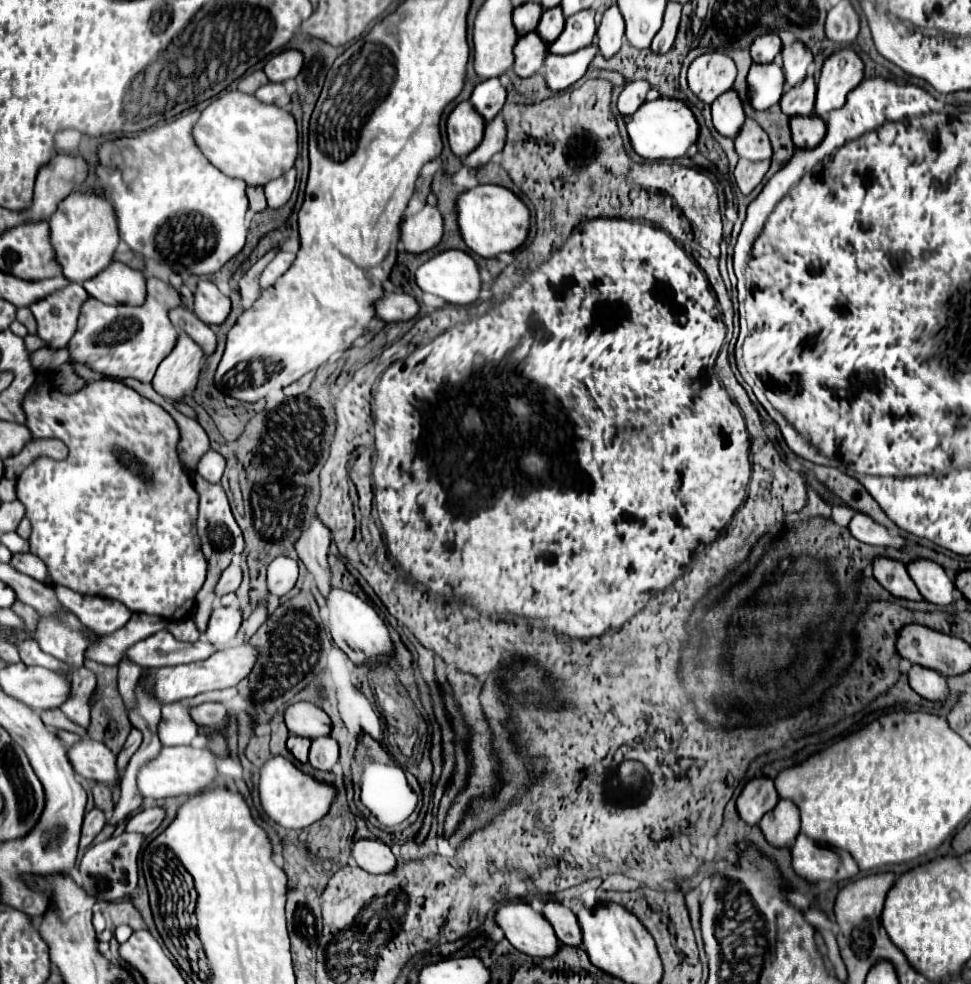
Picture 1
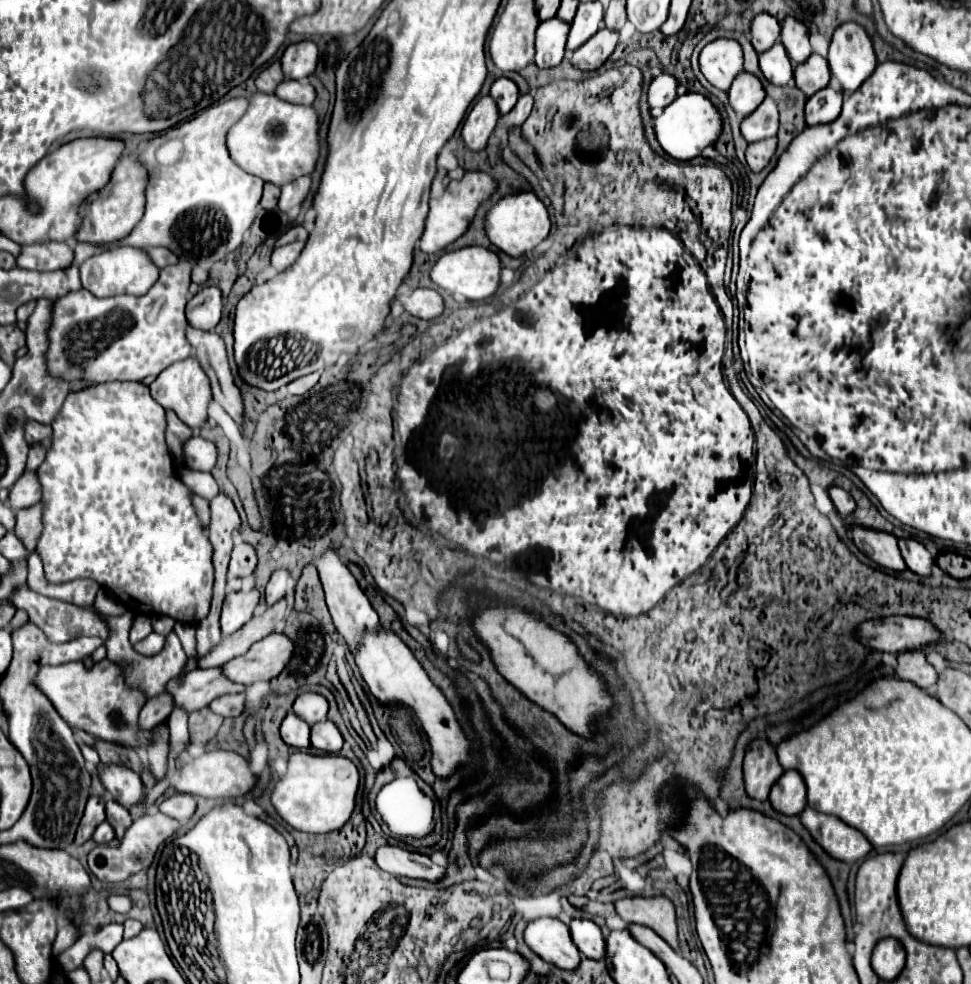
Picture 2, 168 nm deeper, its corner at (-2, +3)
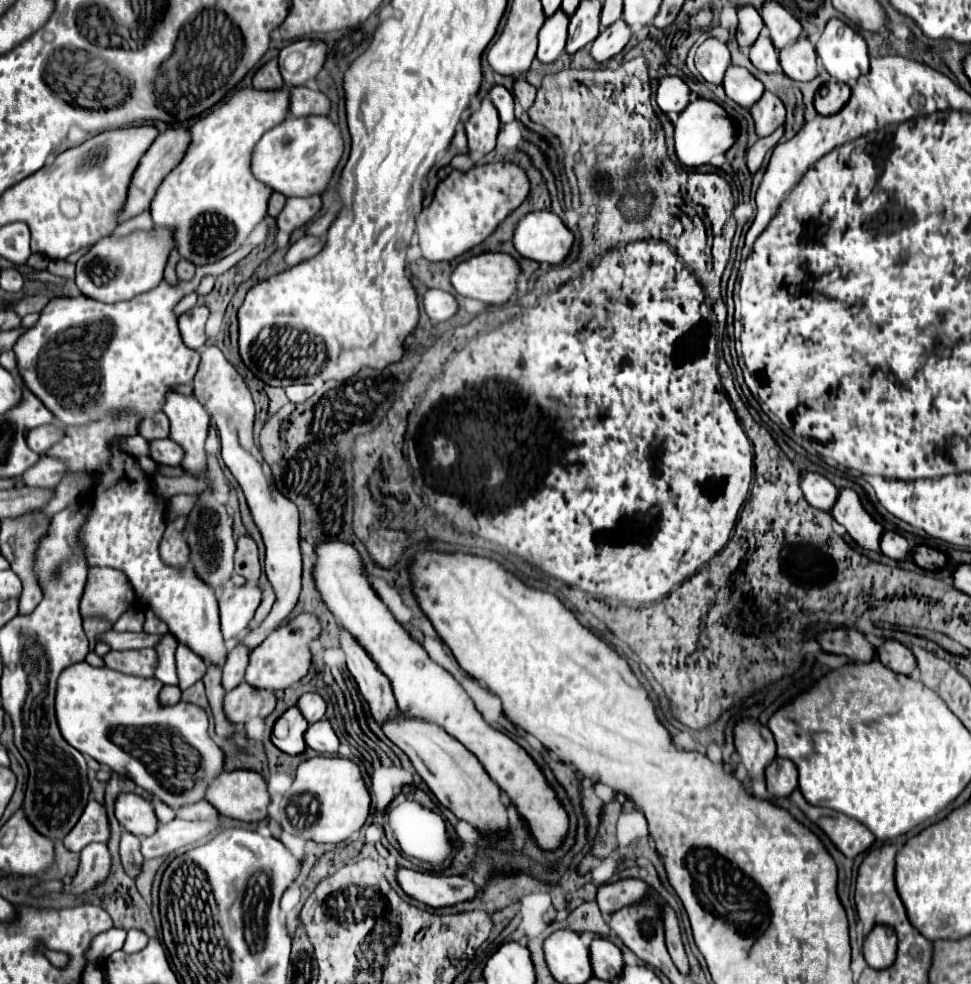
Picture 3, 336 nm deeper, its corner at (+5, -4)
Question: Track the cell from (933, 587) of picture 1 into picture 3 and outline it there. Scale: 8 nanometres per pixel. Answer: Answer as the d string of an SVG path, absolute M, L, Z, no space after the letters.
M885 531L885 535L881 537L881 551L895 561L905 561L911 557L911 547L907 539L895 531Z

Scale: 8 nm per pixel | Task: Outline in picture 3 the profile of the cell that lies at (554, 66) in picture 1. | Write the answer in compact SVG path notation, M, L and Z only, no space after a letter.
M619 19L617 23L609 25L607 29L603 29L599 33L599 37L591 43L591 49L589 49L589 55L597 61L597 63L605 63L607 59L615 57L617 53L621 53L621 49L627 45L631 37L631 29L629 25Z

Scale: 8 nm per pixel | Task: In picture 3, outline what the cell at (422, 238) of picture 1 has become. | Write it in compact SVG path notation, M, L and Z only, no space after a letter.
M489 163L465 173L453 171L439 183L433 203L417 217L417 239L427 261L451 261L479 245L495 227L529 195L529 181L523 169L511 163Z

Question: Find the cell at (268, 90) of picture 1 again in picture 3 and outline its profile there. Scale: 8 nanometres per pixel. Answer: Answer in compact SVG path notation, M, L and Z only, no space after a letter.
M305 85L289 87L289 113L295 117L301 115L327 115L329 99L315 89Z

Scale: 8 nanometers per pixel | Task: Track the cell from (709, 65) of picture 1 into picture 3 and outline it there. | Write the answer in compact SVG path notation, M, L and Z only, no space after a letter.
M707 39L695 53L695 67L707 83L721 85L727 67L731 65L731 53L719 39Z

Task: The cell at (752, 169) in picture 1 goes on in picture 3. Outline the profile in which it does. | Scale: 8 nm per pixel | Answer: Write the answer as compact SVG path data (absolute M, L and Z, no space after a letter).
M779 127L777 131L773 131L769 137L759 139L755 145L751 145L751 147L747 149L747 167L749 167L751 175L755 175L755 173L759 171L765 153L777 145L777 141L781 139L781 135L783 135L783 127Z

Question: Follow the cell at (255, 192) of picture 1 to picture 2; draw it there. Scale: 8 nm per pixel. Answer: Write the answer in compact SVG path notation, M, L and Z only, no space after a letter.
M266 184L266 186L264 186L264 194L262 194L260 206L262 206L264 210L272 210L272 208L276 208L278 198L280 198L280 188L274 186L274 184Z

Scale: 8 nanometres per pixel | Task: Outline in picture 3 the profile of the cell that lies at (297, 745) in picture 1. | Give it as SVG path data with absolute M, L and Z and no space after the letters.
M289 707L275 723L271 741L275 747L279 747L283 753L289 755L301 755L305 751L305 741L303 733L309 725L305 723L303 715L297 711L297 707Z

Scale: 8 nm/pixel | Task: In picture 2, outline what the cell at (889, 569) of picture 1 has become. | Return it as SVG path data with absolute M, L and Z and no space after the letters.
M860 524L850 526L854 544L876 564L890 568L890 570L906 570L906 564L902 560L902 554L898 550L898 540L890 532L866 528Z

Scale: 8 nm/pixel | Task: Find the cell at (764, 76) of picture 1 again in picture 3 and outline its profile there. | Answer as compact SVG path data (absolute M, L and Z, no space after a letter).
M761 31L757 43L751 47L749 59L763 73L777 73L777 71L781 71L781 67L779 67L779 53L773 47L767 31Z

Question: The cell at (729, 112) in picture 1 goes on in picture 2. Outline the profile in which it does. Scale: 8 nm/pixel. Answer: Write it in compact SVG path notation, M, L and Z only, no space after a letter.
M742 70L736 76L736 80L732 82L728 94L730 94L732 108L742 116L748 116L766 98L766 92L764 92L764 86L762 86L760 78L746 72L746 70Z

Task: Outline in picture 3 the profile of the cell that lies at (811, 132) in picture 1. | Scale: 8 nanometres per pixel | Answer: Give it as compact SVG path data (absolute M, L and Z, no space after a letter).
M829 81L825 83L817 93L815 93L815 109L819 115L835 115L837 111L841 111L845 107L845 103L849 101L849 85L845 83L837 83L837 81Z

